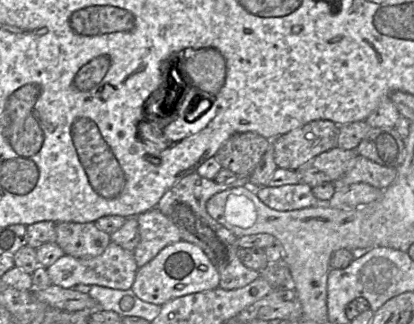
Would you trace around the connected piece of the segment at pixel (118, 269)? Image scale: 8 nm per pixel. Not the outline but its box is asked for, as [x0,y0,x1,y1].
[46,241,138,290]

